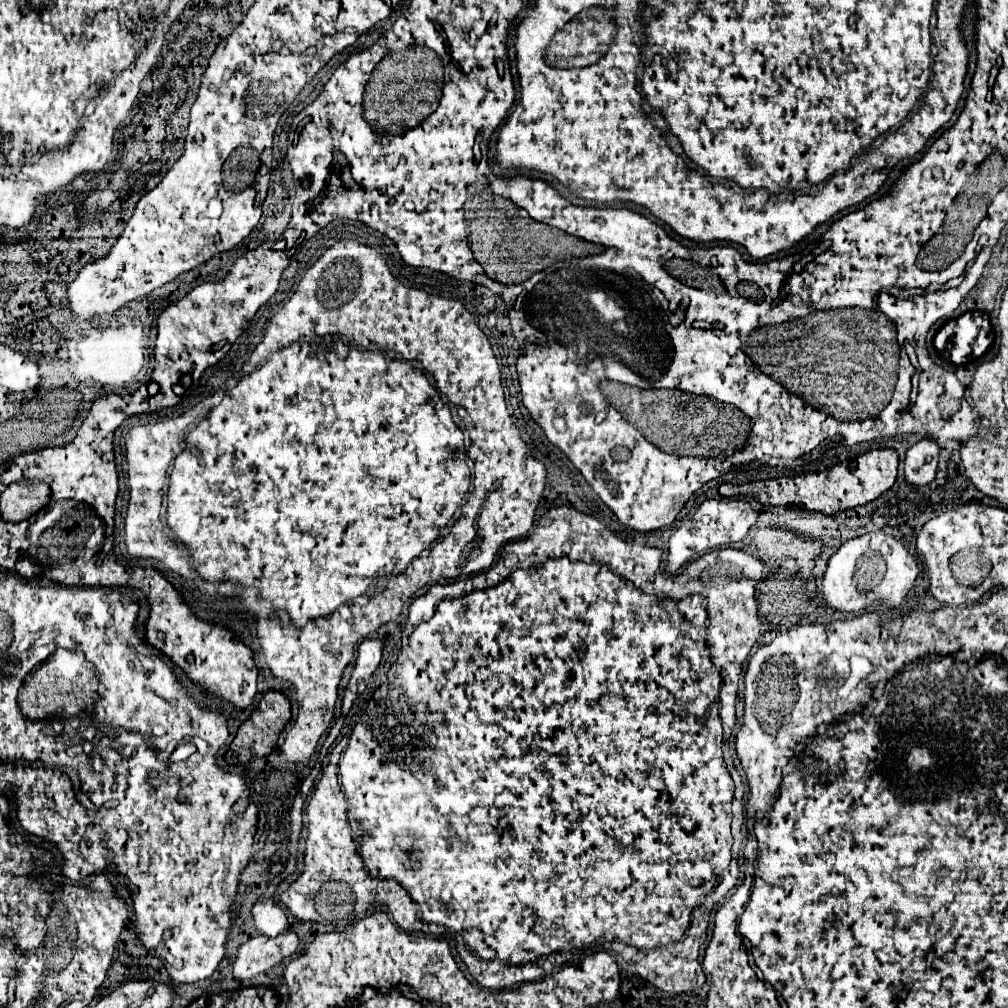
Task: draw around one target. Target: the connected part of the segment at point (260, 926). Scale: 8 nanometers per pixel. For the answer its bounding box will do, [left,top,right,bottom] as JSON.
[252,898,286,936]

